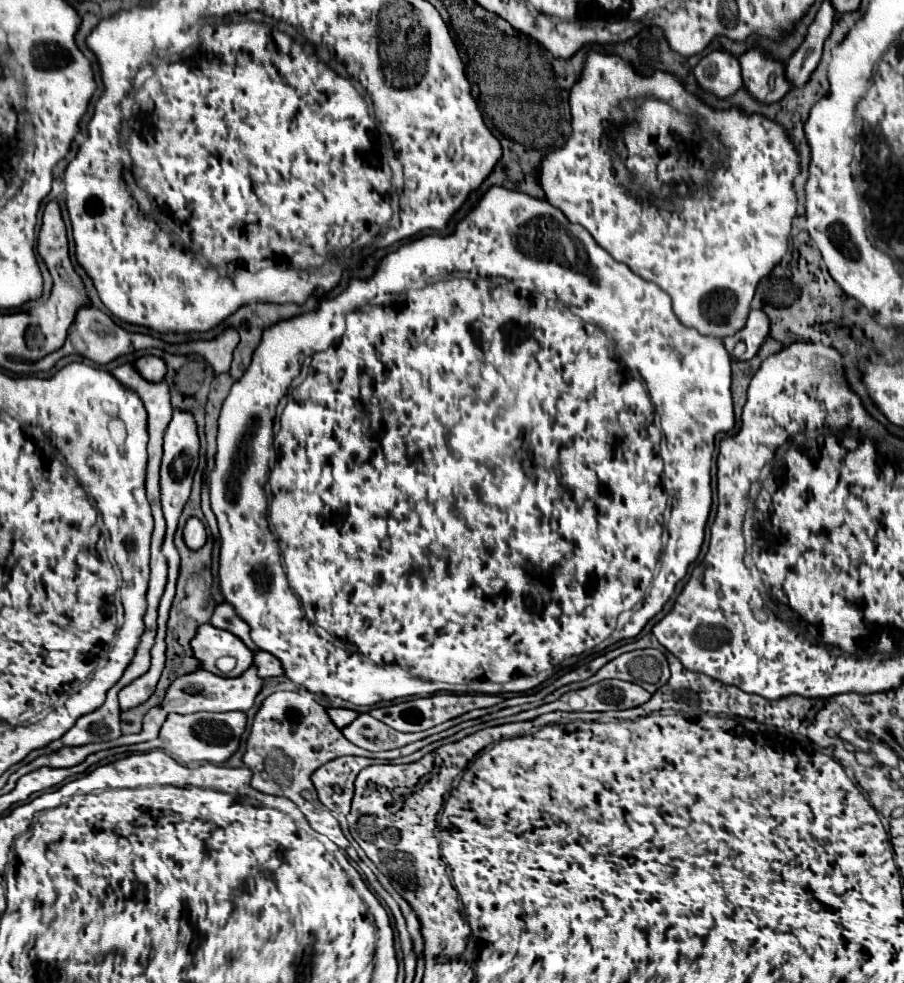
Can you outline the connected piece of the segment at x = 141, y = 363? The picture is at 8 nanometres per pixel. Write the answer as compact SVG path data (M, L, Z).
M148 354L148 356L138 358L134 364L136 364L138 372L140 372L146 380L150 380L150 382L160 382L160 380L164 380L164 370L166 370L166 366L164 366L164 360L162 360L162 358Z

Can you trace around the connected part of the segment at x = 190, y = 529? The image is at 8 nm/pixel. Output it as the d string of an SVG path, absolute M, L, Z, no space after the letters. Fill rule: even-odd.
M190 518L186 522L186 526L184 526L184 542L192 550L198 550L198 548L204 546L206 530L204 530L204 524L198 518Z

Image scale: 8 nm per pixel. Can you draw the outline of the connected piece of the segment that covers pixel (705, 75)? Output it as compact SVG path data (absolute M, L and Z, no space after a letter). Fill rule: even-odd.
M714 50L704 56L694 68L694 76L704 90L710 90L720 98L732 96L742 86L740 62L724 50Z

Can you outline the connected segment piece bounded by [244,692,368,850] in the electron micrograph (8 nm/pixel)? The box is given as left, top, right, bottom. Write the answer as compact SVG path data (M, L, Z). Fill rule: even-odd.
M274 692L270 694L262 708L258 710L252 732L248 736L248 748L244 754L244 764L252 770L252 786L264 794L276 794L290 798L306 816L310 826L328 836L336 846L348 850L350 842L344 838L338 820L330 814L330 810L320 804L314 796L312 784L290 784L290 782L312 782L310 776L316 768L330 762L332 758L352 754L366 756L366 750L352 746L342 732L328 718L328 712L322 704L318 704L310 694L300 692Z

